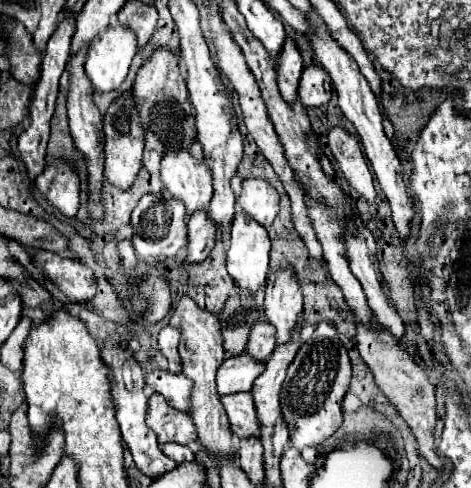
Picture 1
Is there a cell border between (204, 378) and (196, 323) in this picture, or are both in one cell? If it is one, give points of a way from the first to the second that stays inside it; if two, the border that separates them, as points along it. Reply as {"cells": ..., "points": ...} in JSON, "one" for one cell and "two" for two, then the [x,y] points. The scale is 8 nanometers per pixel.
{"cells":"one","points":[[208,372]]}

